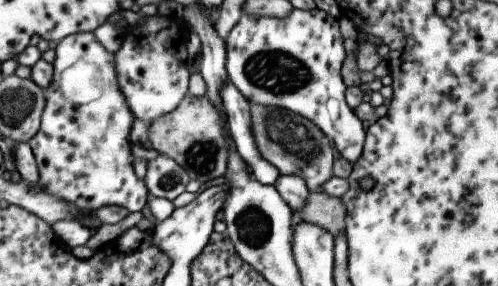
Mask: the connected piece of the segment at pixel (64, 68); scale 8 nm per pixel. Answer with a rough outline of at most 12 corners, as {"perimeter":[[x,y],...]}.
{"perimeter":[[93,32],[54,49],[36,186],[81,212],[146,204],[133,115]]}

